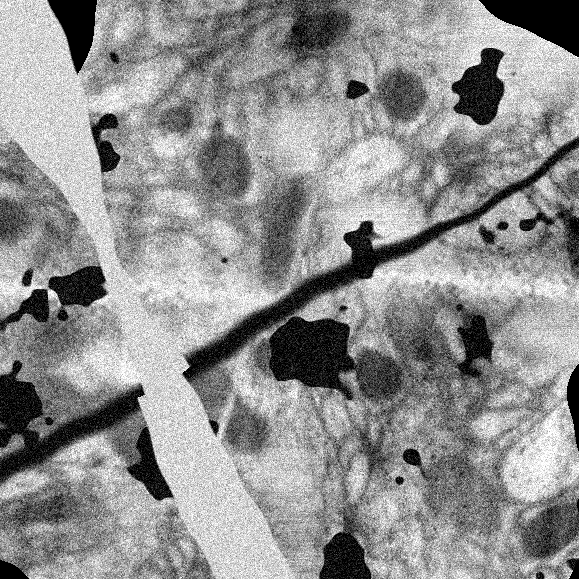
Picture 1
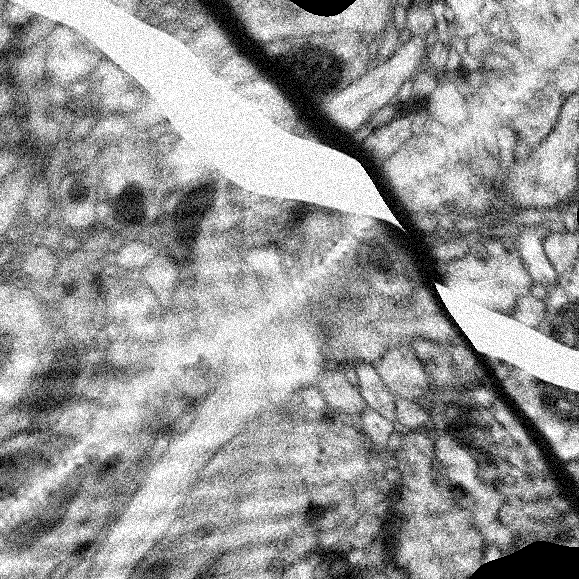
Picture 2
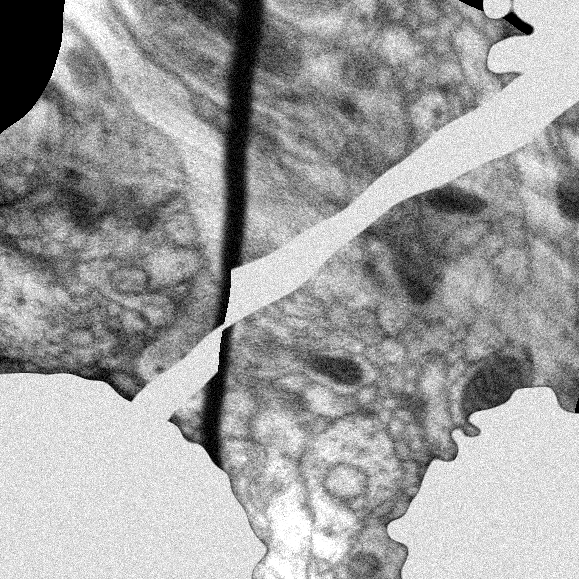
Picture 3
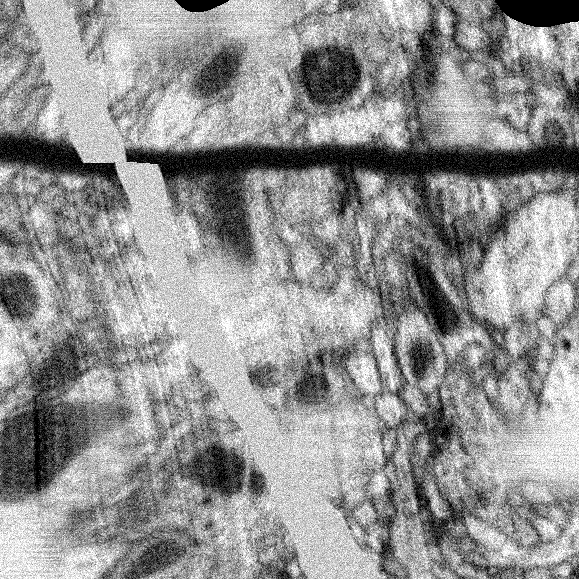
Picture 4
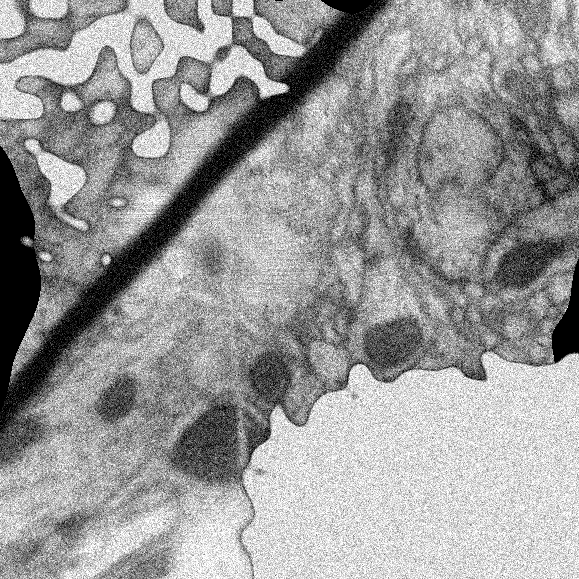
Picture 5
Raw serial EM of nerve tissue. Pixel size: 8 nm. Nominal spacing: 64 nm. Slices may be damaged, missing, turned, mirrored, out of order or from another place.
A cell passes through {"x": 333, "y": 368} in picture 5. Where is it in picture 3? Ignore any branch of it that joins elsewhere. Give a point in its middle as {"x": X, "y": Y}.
{"x": 167, "y": 265}

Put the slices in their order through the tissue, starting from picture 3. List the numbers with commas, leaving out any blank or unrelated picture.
3, 2, 4, 1, 5

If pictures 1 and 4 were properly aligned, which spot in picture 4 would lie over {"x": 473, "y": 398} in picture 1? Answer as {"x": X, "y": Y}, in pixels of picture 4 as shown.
{"x": 498, "y": 356}

